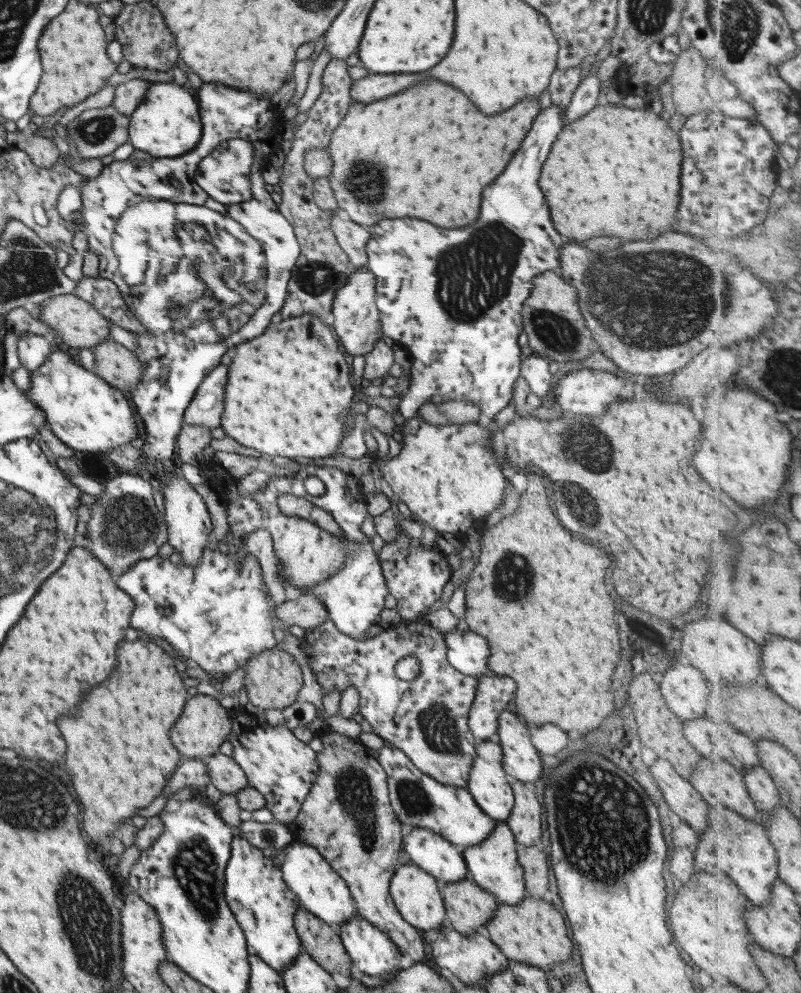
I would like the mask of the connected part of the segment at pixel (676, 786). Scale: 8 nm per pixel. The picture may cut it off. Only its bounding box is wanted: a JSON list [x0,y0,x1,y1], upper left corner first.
[651,760,710,834]

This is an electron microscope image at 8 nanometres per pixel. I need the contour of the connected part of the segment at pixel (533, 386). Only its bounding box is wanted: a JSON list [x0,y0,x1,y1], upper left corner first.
[519,350,554,398]

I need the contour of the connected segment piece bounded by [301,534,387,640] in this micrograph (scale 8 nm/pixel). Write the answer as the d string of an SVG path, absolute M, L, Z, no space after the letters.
M345 534L341 538L341 542L346 542L346 546L344 547L344 550L346 550L346 560L345 562L341 562L341 568L337 568L337 572L333 572L329 578L321 580L317 586L313 586L311 589L303 588L301 592L312 594L319 599L319 602L323 603L323 606L327 609L328 620L332 622L337 631L355 640L365 640L367 630L371 626L378 625L381 610L383 610L383 600L387 596L387 587L385 587L385 579L383 579L383 575L381 574L378 558L369 545L357 549L354 545L350 544L350 542L355 541L349 540Z

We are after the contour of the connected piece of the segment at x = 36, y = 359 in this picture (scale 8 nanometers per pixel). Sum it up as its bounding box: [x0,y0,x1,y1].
[16,332,53,373]

